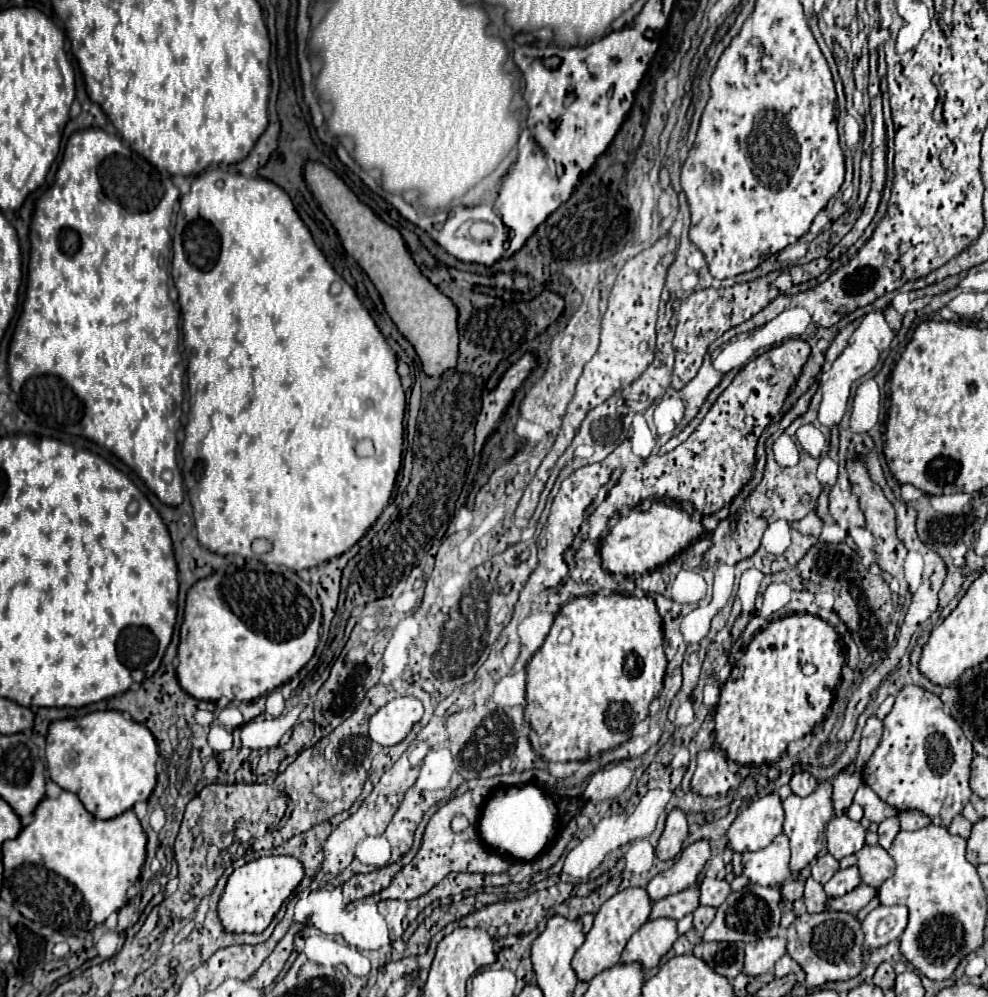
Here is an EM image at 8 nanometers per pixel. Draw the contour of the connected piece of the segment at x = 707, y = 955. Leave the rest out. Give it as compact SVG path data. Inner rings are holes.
M698 943L694 947L694 955L732 981L742 971L744 943Z

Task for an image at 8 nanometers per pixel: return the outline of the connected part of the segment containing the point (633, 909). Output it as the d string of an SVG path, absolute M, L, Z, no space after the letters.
M640 887L620 891L600 907L600 911L594 917L594 927L590 929L590 933L586 935L586 941L582 943L582 947L576 951L572 959L572 969L578 981L592 981L598 973L614 967L620 961L620 955L628 939L648 921L650 907L652 907L652 901L648 899L646 891Z

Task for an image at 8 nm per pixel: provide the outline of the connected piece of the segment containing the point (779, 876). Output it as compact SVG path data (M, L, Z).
M778 835L766 849L744 853L744 875L758 885L782 885L790 877L788 837Z

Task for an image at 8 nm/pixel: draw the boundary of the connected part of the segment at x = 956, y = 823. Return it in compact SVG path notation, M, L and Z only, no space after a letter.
M958 815L956 819L952 819L952 823L950 823L946 829L948 829L952 835L960 835L962 839L968 839L972 825L970 825L968 819L964 819L962 815Z

